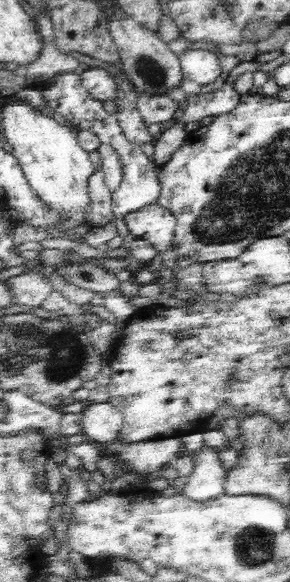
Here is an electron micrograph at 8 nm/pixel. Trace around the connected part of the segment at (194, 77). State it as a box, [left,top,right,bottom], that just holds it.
[179,49,222,87]

